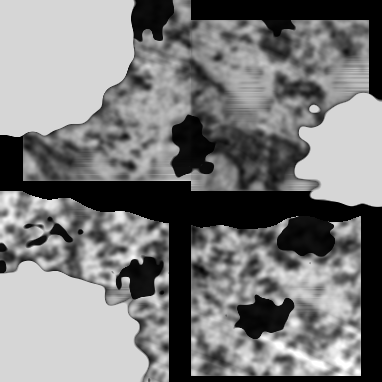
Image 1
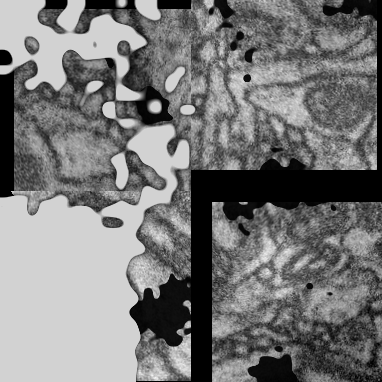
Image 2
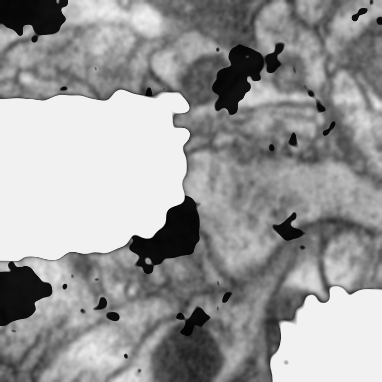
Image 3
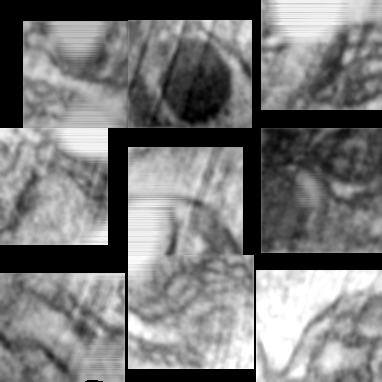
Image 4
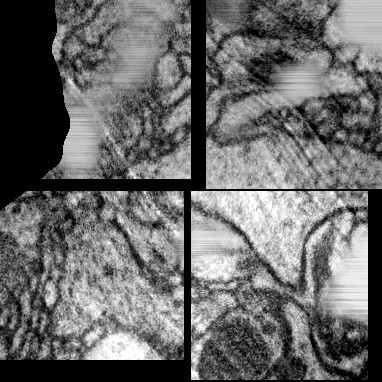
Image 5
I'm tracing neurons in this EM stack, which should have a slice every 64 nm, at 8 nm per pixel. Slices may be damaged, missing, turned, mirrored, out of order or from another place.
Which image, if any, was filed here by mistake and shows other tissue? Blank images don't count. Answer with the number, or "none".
1

